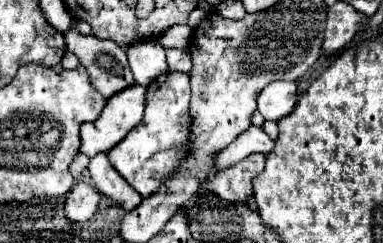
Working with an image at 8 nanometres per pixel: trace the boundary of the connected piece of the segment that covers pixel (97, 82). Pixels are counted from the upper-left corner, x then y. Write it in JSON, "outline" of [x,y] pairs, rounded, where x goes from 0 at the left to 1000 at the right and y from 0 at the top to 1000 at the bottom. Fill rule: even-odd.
{"outline":[[[188,82],[183,123],[167,140],[172,156],[172,198],[178,214],[193,214],[209,239],[214,272],[230,272],[230,305],[240,321],[240,346],[251,354],[251,370],[272,395],[272,403],[292,403],[298,387],[350,354],[350,313],[339,296],[339,263],[329,239],[329,206],[313,198],[308,181],[298,181],[292,165],[256,165],[251,148],[219,148],[204,132],[198,115],[204,82]]]}

